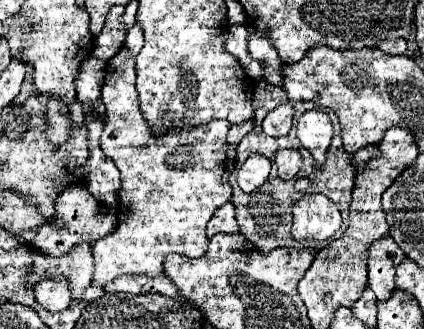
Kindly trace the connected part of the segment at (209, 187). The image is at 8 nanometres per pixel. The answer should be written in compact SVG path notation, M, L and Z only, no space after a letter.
M135 25L127 31L121 51L107 61L103 83L105 131L101 151L121 171L121 189L117 201L117 227L93 247L95 275L85 293L75 299L65 275L45 277L35 285L35 299L47 311L69 309L75 301L97 301L105 295L105 285L121 275L157 277L163 273L163 261L171 253L203 257L209 245L205 227L213 211L231 199L229 175L235 169L235 143L227 141L229 123L225 119L209 121L191 129L169 129L165 135L153 135L139 109L135 89L135 57L143 47L143 29Z

